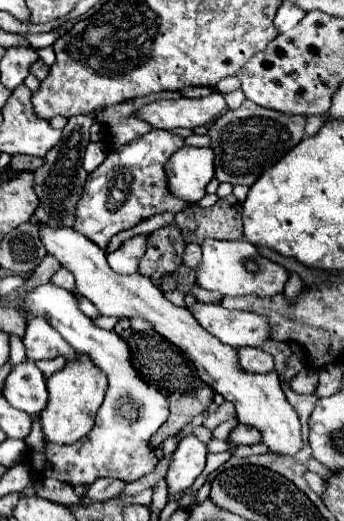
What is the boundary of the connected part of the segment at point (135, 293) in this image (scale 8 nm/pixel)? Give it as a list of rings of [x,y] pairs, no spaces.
[[[39,223],[39,239],[45,245],[47,255],[53,255],[65,269],[75,275],[77,293],[87,297],[101,315],[115,317],[143,317],[153,323],[155,331],[163,335],[167,341],[177,345],[197,367],[199,377],[225,401],[231,401],[237,411],[237,419],[241,423],[253,425],[263,433],[263,443],[269,445],[273,453],[295,455],[301,449],[301,425],[295,409],[287,403],[285,393],[281,389],[279,375],[275,371],[267,375],[249,373],[239,369],[239,359],[235,357],[237,349],[221,343],[217,337],[207,333],[201,325],[197,325],[195,317],[185,307],[175,307],[165,299],[165,295],[153,285],[151,279],[143,275],[115,275],[107,263],[105,251],[99,249],[93,241],[83,237],[81,233],[67,227],[49,227]]]

